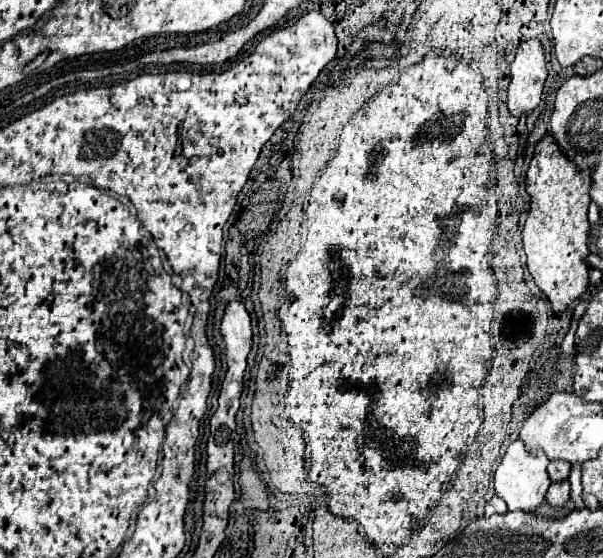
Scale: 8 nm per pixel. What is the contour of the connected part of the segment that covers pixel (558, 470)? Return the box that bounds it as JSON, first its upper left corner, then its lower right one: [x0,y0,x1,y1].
[547,461,571,481]

